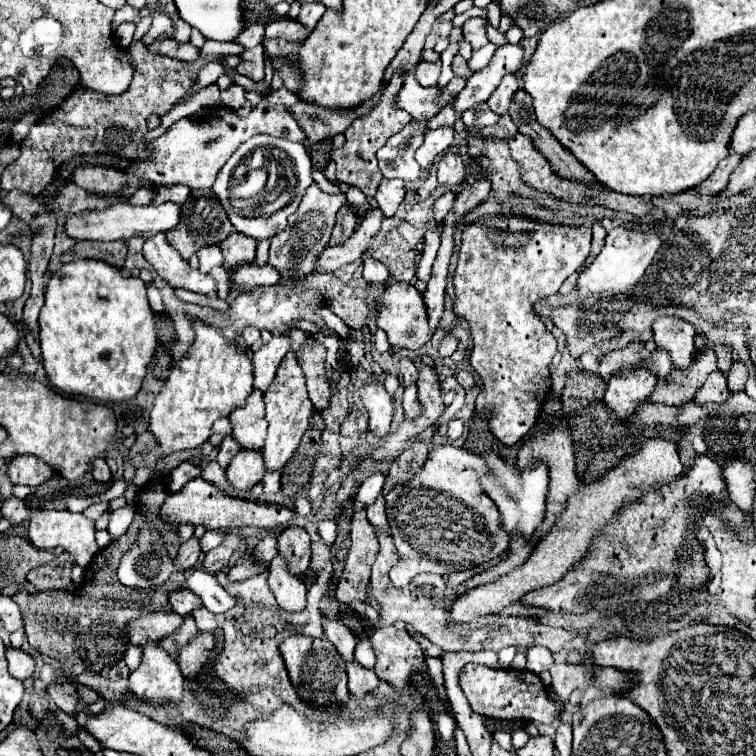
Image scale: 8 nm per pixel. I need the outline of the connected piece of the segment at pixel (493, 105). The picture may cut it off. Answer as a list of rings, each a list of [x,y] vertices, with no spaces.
[[[508,74],[504,76],[504,80],[500,82],[500,86],[492,92],[492,96],[486,100],[488,108],[494,112],[494,114],[506,114],[508,112],[508,106],[510,106],[510,100],[514,96],[514,92],[518,90],[520,86],[520,76],[516,74]]]

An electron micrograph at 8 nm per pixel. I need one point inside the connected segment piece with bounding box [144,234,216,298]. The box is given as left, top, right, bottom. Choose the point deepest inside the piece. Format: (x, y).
(169, 264)

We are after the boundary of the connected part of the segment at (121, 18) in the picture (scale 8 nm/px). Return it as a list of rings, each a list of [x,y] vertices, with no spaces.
[[[124,6],[124,8],[120,8],[118,12],[116,12],[116,16],[114,16],[114,20],[112,20],[112,30],[116,30],[122,22],[128,22],[128,20],[132,20],[134,18],[134,14],[136,14],[136,10],[132,8],[132,6]]]

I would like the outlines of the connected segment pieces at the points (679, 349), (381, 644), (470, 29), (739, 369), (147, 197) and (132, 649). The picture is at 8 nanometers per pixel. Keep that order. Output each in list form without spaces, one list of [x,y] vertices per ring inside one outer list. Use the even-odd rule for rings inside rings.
[[[658,318],[652,330],[656,346],[670,354],[672,366],[686,370],[696,356],[694,326],[690,326],[680,318]]]
[[[382,626],[374,630],[370,640],[376,654],[374,672],[392,688],[394,684],[410,684],[412,674],[426,674],[423,651],[406,630]]]
[[[470,18],[468,22],[464,22],[464,40],[468,40],[474,50],[488,44],[486,24],[482,18]]]
[[[734,362],[728,376],[726,376],[726,382],[728,382],[728,390],[730,392],[740,392],[744,390],[744,384],[746,384],[746,378],[748,378],[748,372],[744,368],[742,362]]]
[[[148,188],[148,190],[136,190],[136,194],[134,196],[130,196],[130,204],[134,204],[134,206],[144,206],[144,204],[150,204],[150,200],[152,200],[152,196],[154,196],[154,188]]]
[[[128,644],[128,648],[126,648],[126,656],[124,656],[124,662],[126,662],[128,670],[134,672],[136,666],[140,666],[140,662],[142,662],[142,650],[136,648],[134,644]]]

